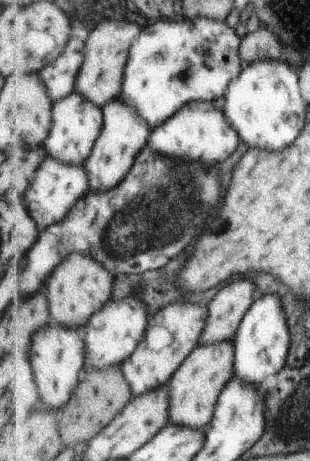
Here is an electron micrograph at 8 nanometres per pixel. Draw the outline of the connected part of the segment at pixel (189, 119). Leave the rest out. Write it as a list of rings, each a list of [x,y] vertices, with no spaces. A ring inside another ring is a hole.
[[[225,99],[213,101],[195,100],[186,103],[183,109],[165,123],[153,129],[148,145],[166,158],[197,159],[205,165],[219,165],[229,159],[241,145],[242,137],[226,116]]]

